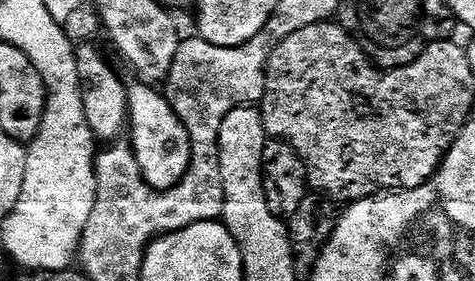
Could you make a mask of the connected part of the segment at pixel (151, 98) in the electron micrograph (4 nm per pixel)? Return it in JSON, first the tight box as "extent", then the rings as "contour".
{"extent":[128,80,192,190],"contour":[[[136,80],[128,91],[128,122],[130,123],[130,145],[140,174],[154,190],[169,190],[178,184],[192,159],[189,136],[182,120],[174,112],[167,98],[155,85]]]}

